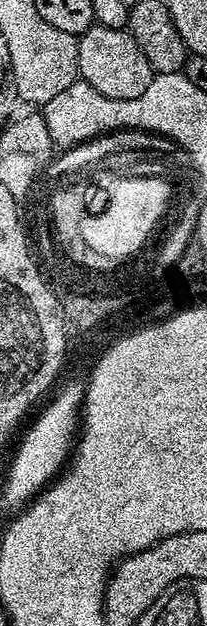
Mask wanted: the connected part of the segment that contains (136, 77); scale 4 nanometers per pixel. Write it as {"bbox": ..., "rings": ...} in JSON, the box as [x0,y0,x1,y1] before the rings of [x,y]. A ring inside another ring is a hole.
{"bbox":[77,24,155,100],"rings":[[[94,24],[86,34],[80,35],[77,52],[78,75],[91,84],[95,92],[111,96],[111,100],[135,100],[135,96],[143,96],[155,73],[128,29],[116,30]]]}

